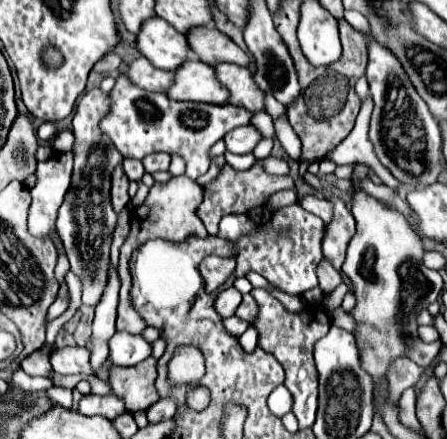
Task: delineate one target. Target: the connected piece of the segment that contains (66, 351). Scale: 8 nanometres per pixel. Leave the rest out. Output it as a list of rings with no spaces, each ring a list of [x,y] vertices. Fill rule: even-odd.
[[[64,346],[52,352],[50,364],[56,374],[90,374],[88,350],[80,346]]]

